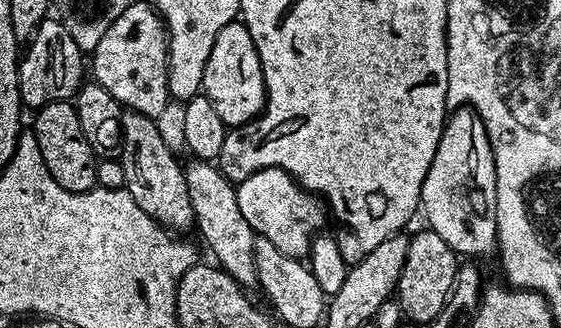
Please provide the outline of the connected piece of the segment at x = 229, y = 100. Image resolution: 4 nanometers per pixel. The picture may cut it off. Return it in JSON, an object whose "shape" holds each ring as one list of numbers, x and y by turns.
{"shape":[[241,20,228,23,216,35,212,55,208,55,208,67,204,67,202,93,210,100,212,107,224,119,227,127,241,127,250,124,266,107,266,84,262,74,260,55,252,43,252,35]]}

